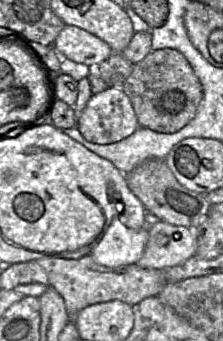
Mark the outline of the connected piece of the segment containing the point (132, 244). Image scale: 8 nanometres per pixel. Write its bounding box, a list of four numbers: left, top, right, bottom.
[90,220,148,268]

